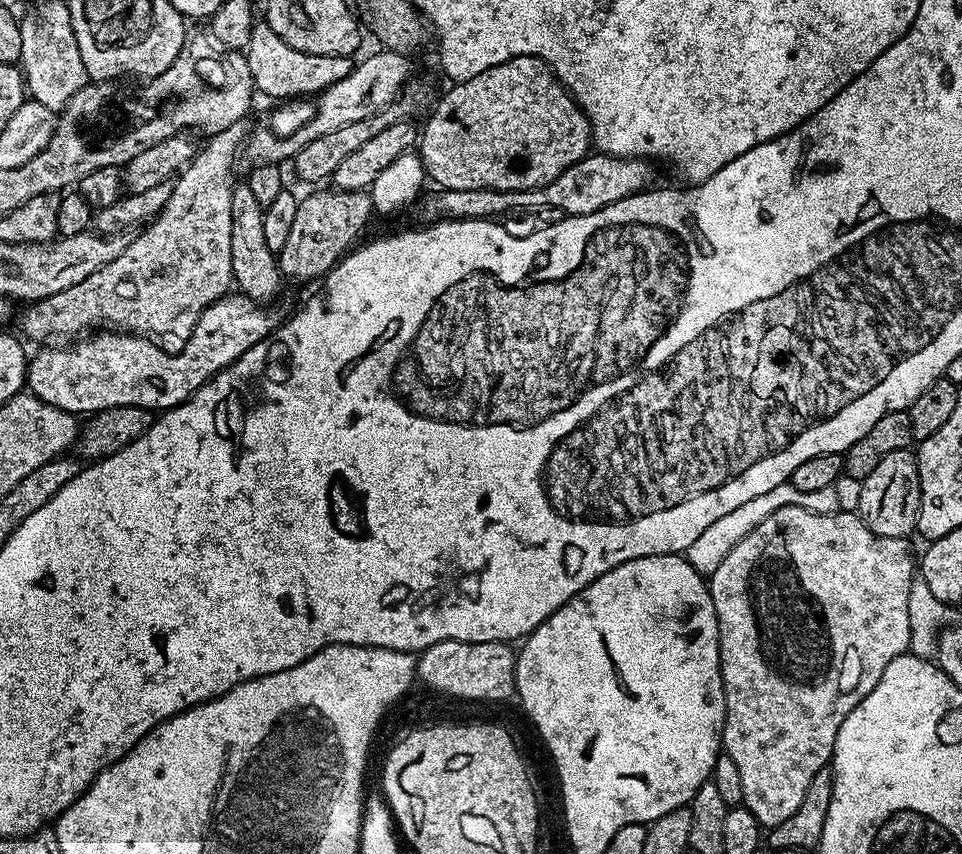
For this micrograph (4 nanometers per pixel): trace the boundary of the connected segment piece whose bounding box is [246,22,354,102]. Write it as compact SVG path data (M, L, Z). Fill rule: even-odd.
M266 22L253 23L246 55L253 89L259 95L261 92L264 96L273 96L276 102L315 97L334 86L334 82L342 82L342 78L349 76L354 67L352 56L306 54L302 50L294 50L294 46L282 42L282 38L278 38Z

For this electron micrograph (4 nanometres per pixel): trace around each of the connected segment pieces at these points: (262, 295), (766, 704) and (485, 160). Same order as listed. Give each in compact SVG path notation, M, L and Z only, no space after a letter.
M247 182L237 183L233 187L230 205L231 265L235 287L241 296L249 296L251 300L257 302L272 302L272 299L280 292L282 273L277 253L270 250L262 227L265 208L255 200Z
M786 506L782 510L774 510L770 518L766 518L746 538L742 538L722 558L718 570L710 578L714 614L718 618L720 631L720 673L724 683L724 701L726 702L726 718L722 737L723 751L734 758L734 766L738 766L738 774L742 774L743 807L758 818L761 829L770 830L778 826L778 822L786 822L794 810L798 810L802 798L806 798L806 790L810 790L810 781L818 770L829 767L834 750L834 742L838 738L838 730L842 722L846 722L846 714L878 686L878 678L882 678L882 670L894 662L894 658L905 655L911 642L910 619L907 614L907 598L910 584L914 577L914 556L908 549L909 541L905 538L886 538L874 534L868 529L855 511L837 510L830 514L814 514L798 506Z
M518 56L510 61L502 62L498 66L490 66L490 70L483 70L482 74L474 74L474 78L462 80L451 85L448 93L437 99L434 107L427 113L422 124L422 131L418 136L418 155L424 163L424 170L429 181L437 184L440 190L482 190L489 188L495 192L529 192L531 188L541 188L543 184L554 182L558 174L562 174L570 166L589 155L593 147L592 127L586 114L576 105L572 93L560 83L550 65L538 57Z

